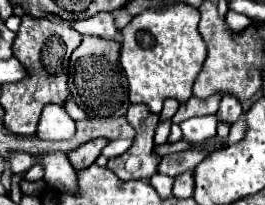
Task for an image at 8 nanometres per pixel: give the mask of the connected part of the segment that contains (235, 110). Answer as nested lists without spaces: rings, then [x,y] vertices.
[[[223,96],[221,98],[219,110],[217,110],[217,116],[221,122],[233,124],[241,114],[243,114],[243,108],[241,108],[239,100],[235,100],[235,96]]]

